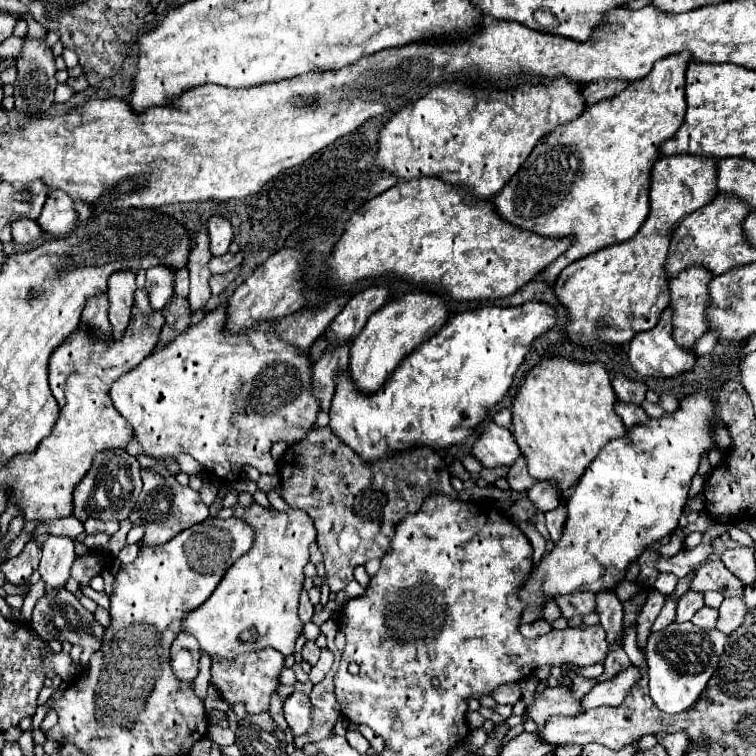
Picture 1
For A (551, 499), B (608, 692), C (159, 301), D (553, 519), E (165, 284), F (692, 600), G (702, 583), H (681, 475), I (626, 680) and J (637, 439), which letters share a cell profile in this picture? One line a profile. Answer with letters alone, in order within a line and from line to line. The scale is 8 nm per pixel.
A
B I
C E
D
F
G
H J

